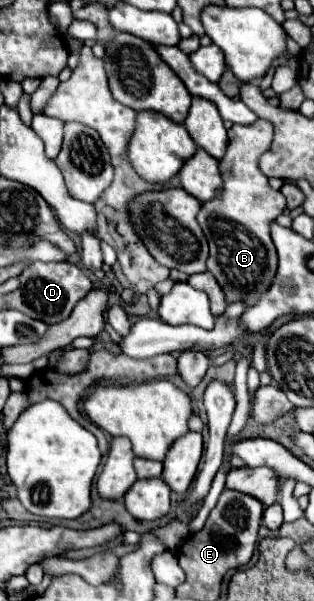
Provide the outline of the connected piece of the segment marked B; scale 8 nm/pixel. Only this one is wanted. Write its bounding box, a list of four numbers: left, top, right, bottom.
[198,118,286,308]

